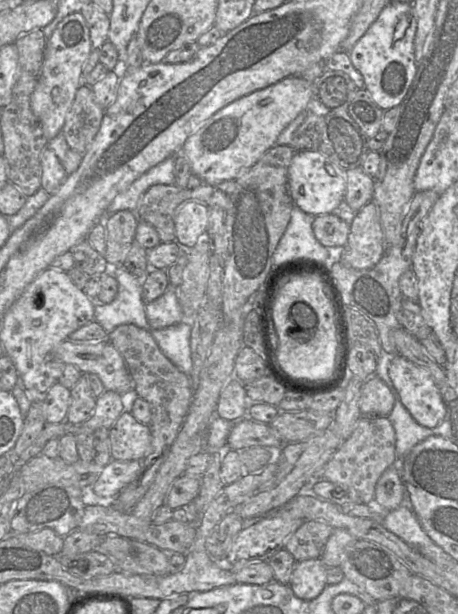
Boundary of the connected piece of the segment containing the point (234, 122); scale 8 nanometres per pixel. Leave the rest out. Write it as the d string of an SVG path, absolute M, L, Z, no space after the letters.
M300 75L289 76L219 110L187 138L181 149L180 154L187 158L191 172L211 186L236 180L273 147L288 124L306 110L313 84Z

